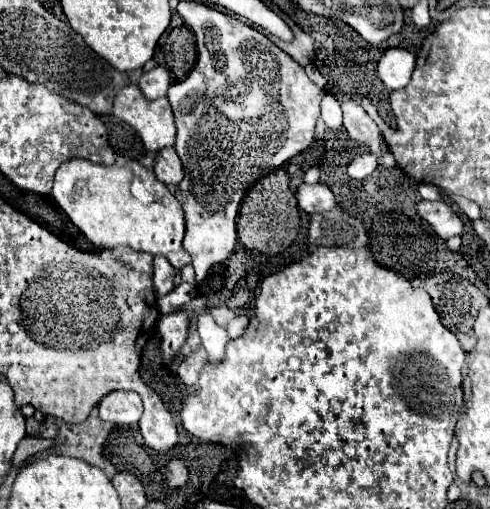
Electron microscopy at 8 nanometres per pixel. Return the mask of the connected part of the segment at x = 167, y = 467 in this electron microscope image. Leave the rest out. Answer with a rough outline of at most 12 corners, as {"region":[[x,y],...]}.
{"region":[[178,458],[164,463],[166,489],[183,487],[189,479],[187,465]]}

